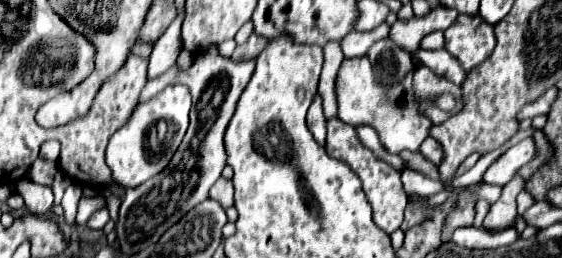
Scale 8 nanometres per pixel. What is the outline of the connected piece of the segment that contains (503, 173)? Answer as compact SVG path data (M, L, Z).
M523 139L517 145L509 147L497 161L493 161L493 165L485 171L483 181L487 183L497 183L497 185L507 185L513 179L513 173L523 167L525 163L529 163L535 157L537 149L535 149L535 139Z

